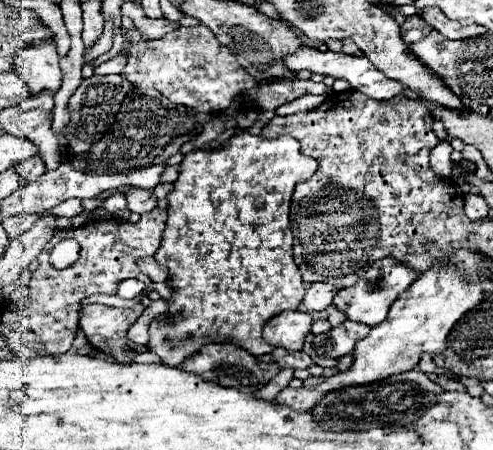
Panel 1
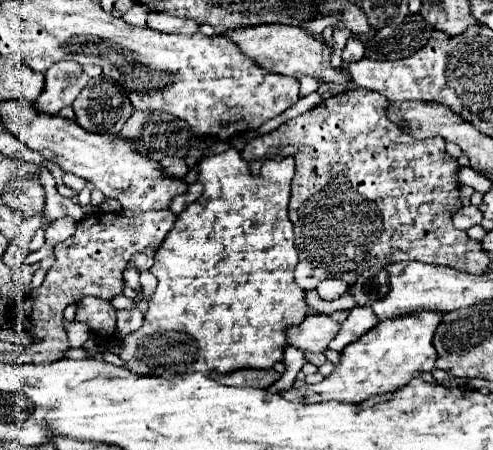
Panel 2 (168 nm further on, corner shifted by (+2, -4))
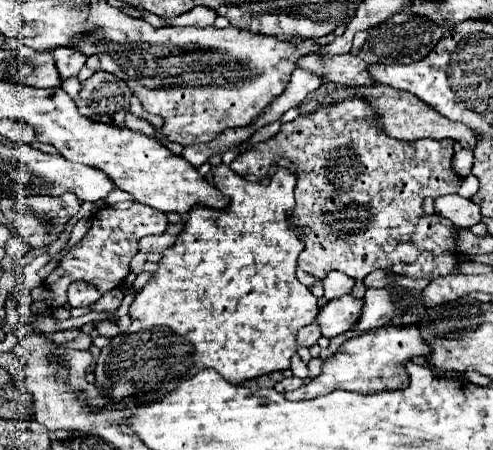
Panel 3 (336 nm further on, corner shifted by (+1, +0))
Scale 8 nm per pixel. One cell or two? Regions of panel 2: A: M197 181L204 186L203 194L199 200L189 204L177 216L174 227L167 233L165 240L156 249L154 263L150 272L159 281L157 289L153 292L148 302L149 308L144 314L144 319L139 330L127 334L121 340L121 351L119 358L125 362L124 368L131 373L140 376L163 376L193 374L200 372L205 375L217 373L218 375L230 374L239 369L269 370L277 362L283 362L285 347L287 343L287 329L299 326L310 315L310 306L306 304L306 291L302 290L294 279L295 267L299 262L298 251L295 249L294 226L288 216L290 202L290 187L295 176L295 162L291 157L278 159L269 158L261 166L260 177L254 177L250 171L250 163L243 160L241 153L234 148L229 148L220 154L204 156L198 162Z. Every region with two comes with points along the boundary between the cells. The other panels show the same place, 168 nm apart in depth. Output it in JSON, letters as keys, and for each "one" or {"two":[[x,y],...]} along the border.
{"A":"one"}

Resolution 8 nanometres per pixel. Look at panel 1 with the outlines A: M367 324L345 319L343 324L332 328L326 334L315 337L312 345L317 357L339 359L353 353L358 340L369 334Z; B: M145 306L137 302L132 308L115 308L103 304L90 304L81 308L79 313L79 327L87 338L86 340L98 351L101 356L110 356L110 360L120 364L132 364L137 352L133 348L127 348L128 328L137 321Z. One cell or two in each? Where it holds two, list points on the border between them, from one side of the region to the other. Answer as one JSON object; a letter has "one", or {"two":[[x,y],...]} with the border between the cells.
{"A":"one","B":"one"}

